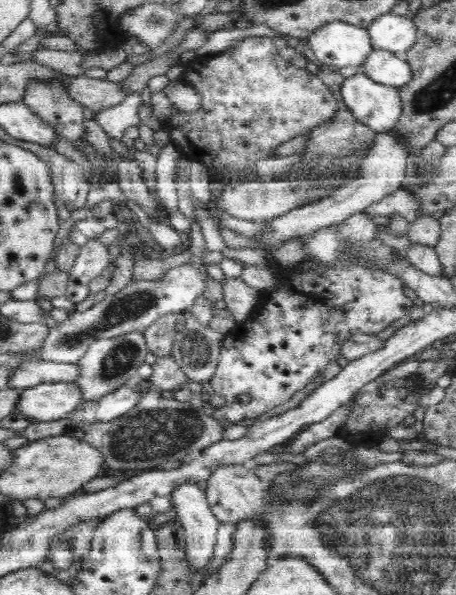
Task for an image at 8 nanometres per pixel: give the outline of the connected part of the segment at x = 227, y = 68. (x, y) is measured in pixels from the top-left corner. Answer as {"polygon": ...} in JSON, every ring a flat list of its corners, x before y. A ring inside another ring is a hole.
{"polygon":[[245,38,237,46,227,49,225,54,219,56,195,55,194,59,185,64,182,70,183,82,194,88,202,96,202,105,199,110,179,112,177,108,170,108,171,114,165,120,169,128,175,128,179,134,185,134,187,148,191,144,191,136,195,136,193,150,183,150,183,154,191,161,199,161,208,166,220,168,236,168,245,170,249,164,271,158,273,150,295,136,320,126,335,114,336,98,329,92,327,85,316,74,295,68,279,55,272,38]]}

